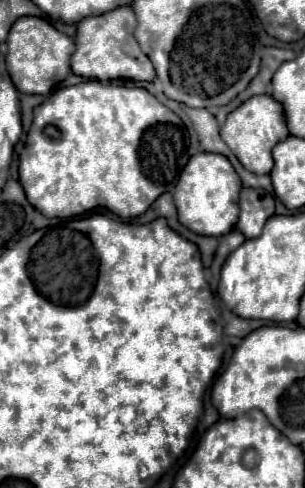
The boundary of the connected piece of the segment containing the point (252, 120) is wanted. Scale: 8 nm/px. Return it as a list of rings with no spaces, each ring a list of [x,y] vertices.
[[[257,94],[245,100],[239,108],[227,114],[225,124],[221,126],[221,138],[231,148],[231,152],[239,158],[239,162],[255,174],[269,174],[273,168],[271,150],[277,140],[285,140],[289,136],[283,106],[271,94]]]

